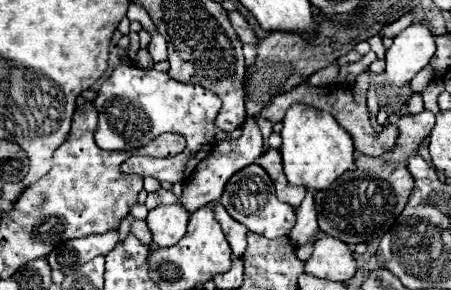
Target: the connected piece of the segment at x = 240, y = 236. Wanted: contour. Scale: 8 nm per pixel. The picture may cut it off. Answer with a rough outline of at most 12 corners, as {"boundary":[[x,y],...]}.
{"boundary":[[222,203],[214,215],[222,225],[232,253],[242,257],[246,249],[246,229],[228,215]]}

